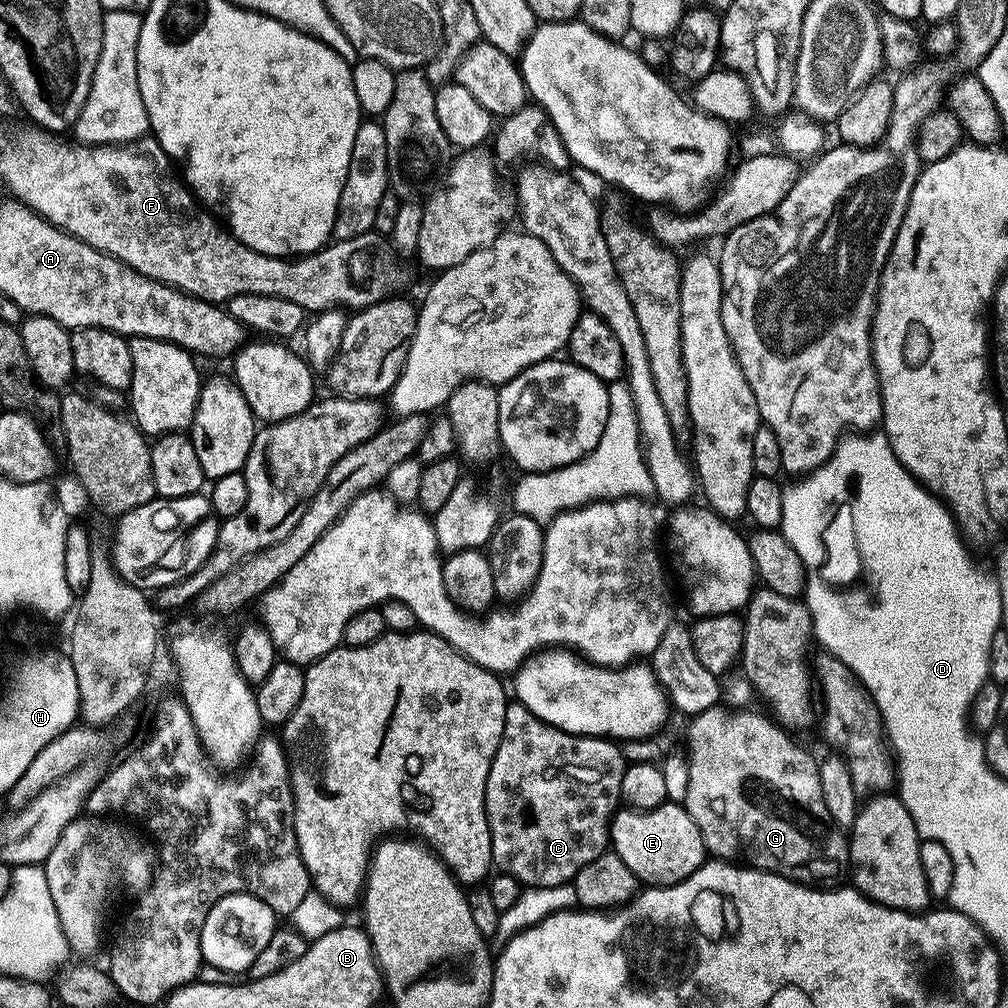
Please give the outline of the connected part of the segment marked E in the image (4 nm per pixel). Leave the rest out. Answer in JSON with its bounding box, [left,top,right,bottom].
[610,802,706,886]

